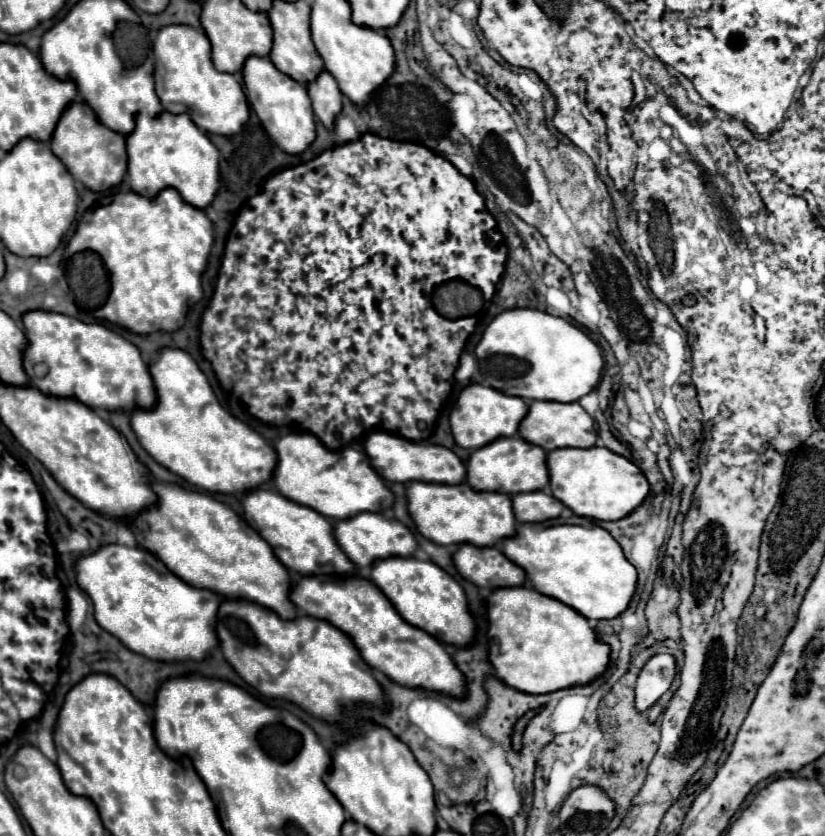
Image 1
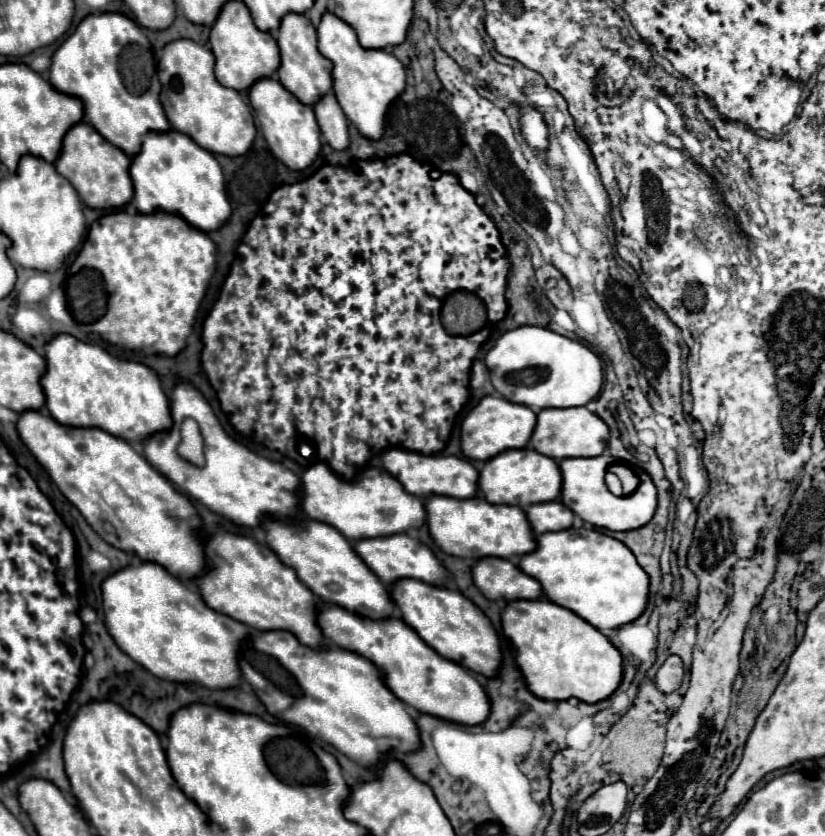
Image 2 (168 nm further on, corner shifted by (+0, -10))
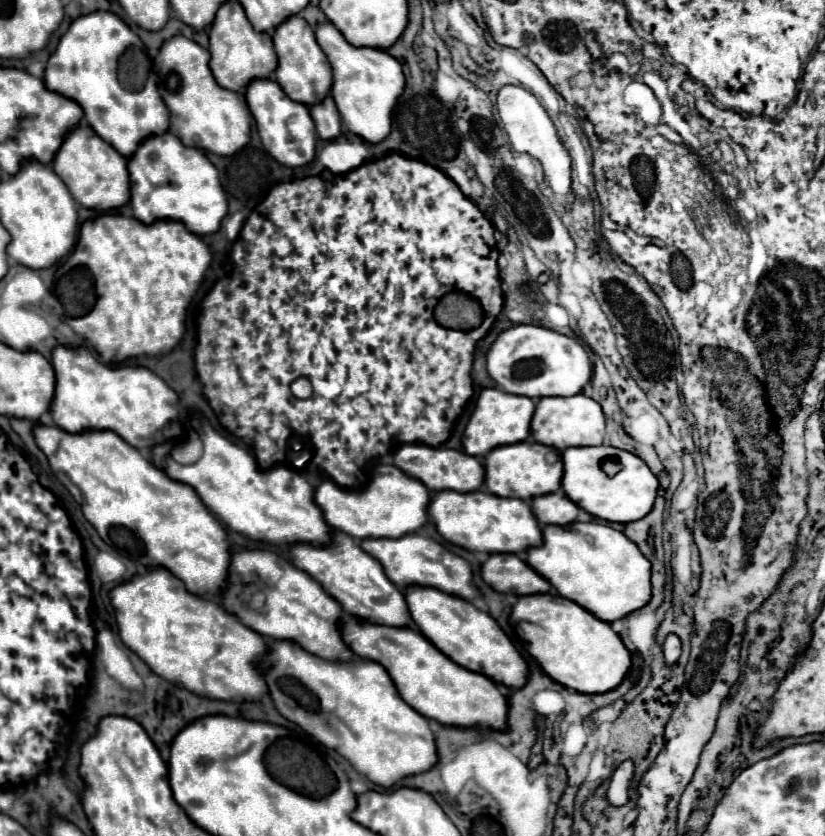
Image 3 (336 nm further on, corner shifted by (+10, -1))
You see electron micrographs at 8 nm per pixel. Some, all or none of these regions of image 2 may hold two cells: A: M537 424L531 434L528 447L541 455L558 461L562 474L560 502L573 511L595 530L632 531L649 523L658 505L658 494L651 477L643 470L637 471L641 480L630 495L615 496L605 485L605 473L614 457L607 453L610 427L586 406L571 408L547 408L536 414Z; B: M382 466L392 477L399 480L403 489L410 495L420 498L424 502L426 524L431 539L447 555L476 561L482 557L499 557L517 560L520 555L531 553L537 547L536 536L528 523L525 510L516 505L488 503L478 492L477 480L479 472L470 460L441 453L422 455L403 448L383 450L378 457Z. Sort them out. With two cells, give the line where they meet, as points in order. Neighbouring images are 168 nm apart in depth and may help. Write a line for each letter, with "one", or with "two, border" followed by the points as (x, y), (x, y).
A: two, border (606, 453), (604, 452), (596, 456), (562, 458), (558, 462)
B: two, border (478, 493), (469, 498), (433, 494), (423, 501)

